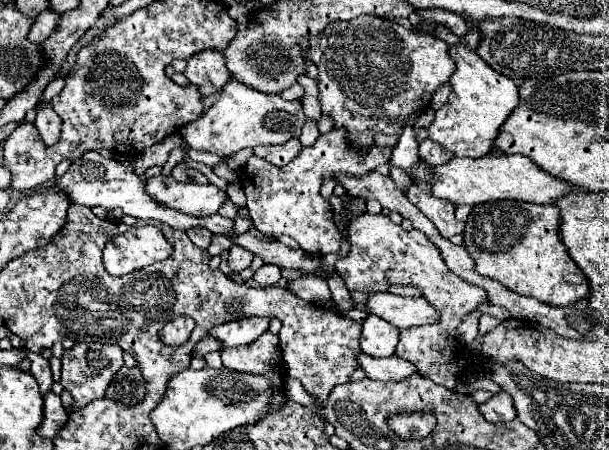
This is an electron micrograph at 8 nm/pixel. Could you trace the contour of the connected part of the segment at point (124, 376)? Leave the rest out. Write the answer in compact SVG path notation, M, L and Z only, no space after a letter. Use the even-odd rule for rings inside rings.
M123 366L111 380L111 384L105 390L105 398L121 402L123 406L135 406L139 402L143 402L147 394L145 388L145 378L141 374L141 370L135 368L127 368Z

